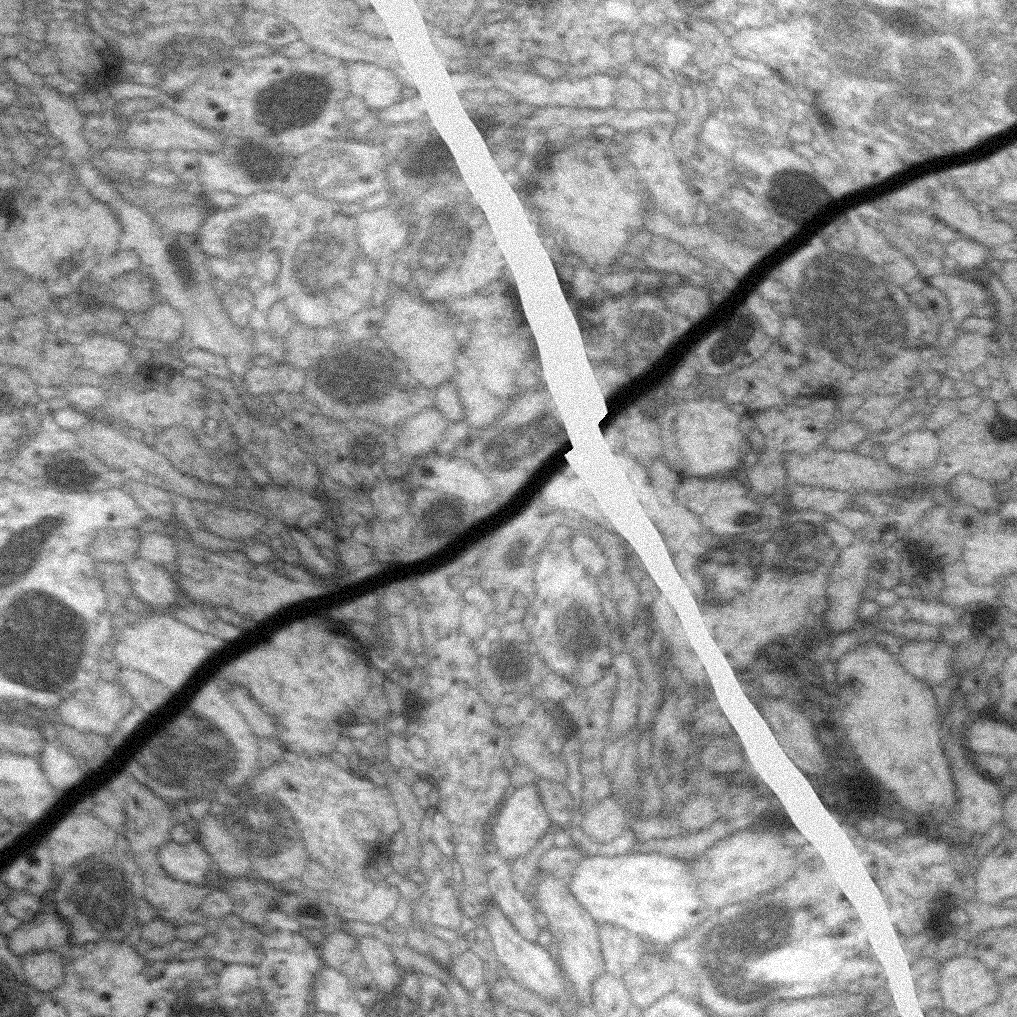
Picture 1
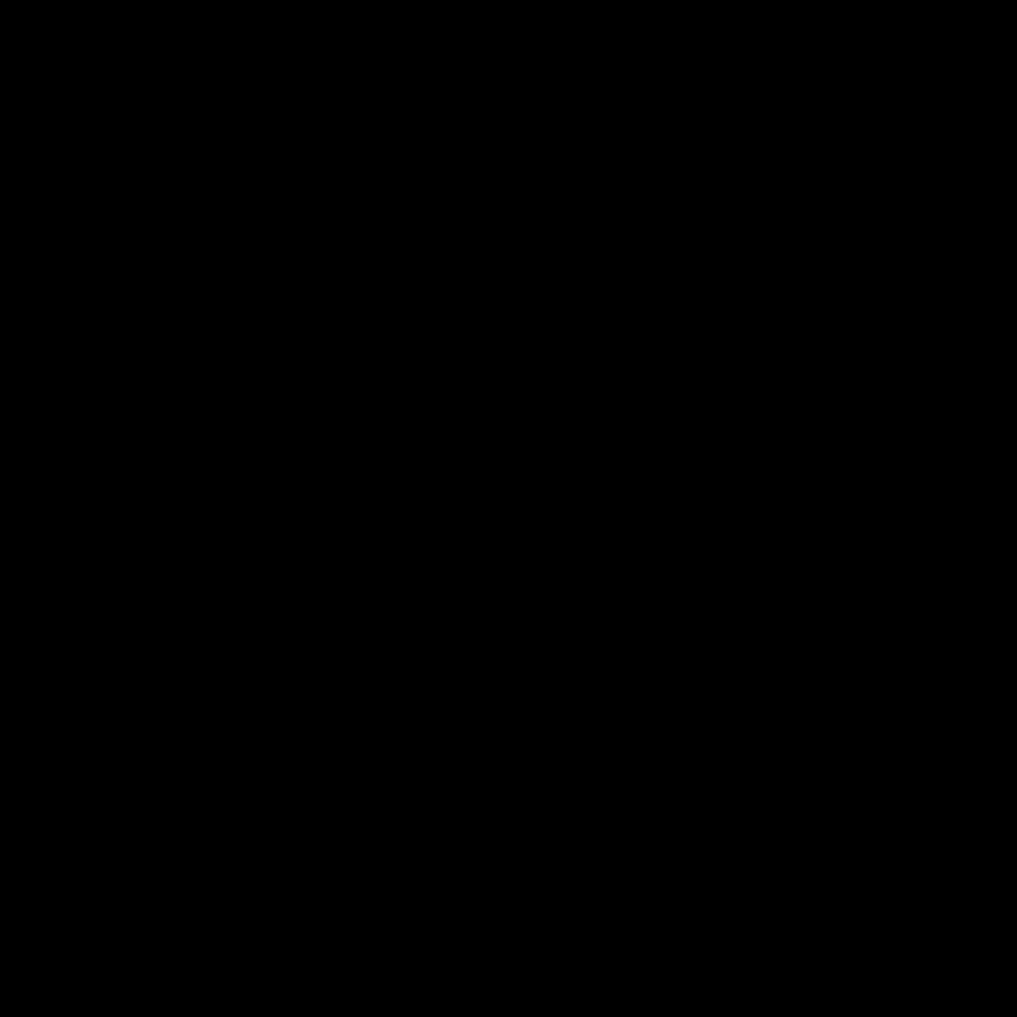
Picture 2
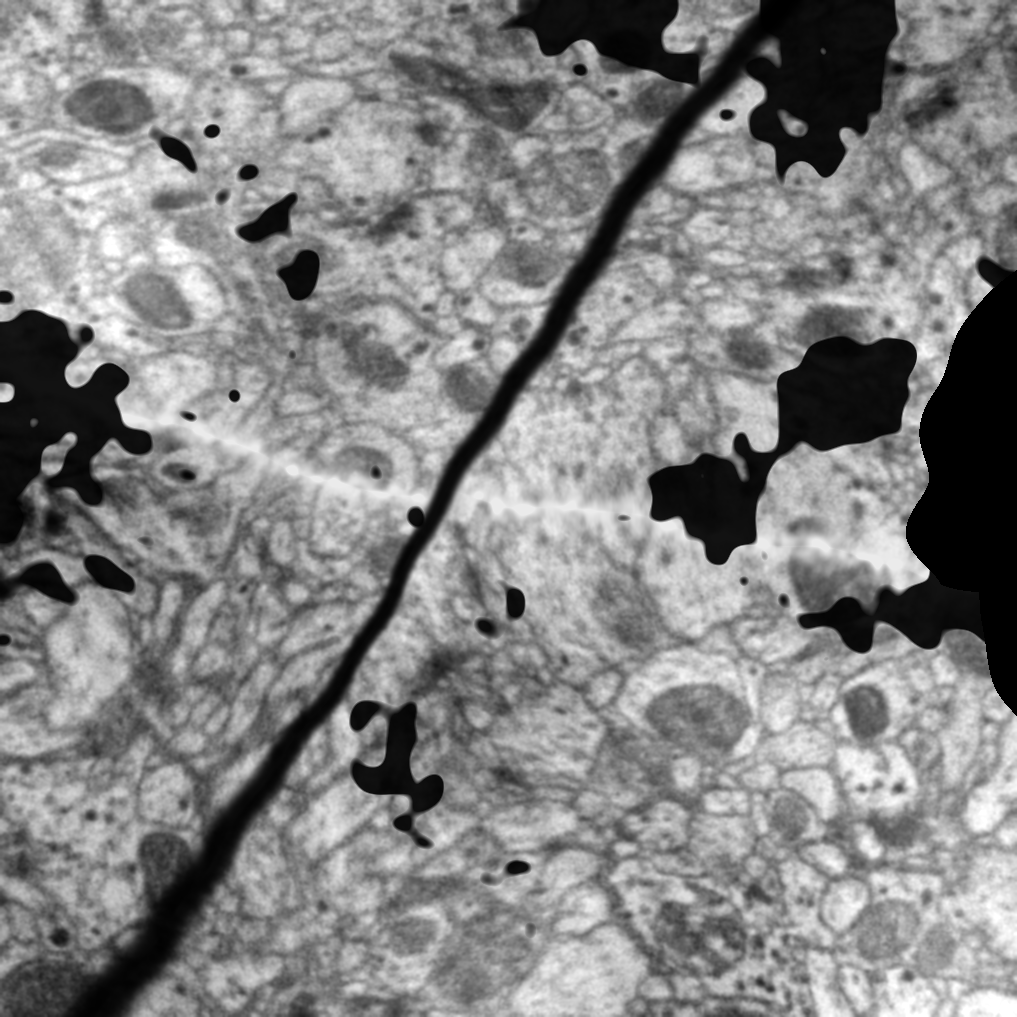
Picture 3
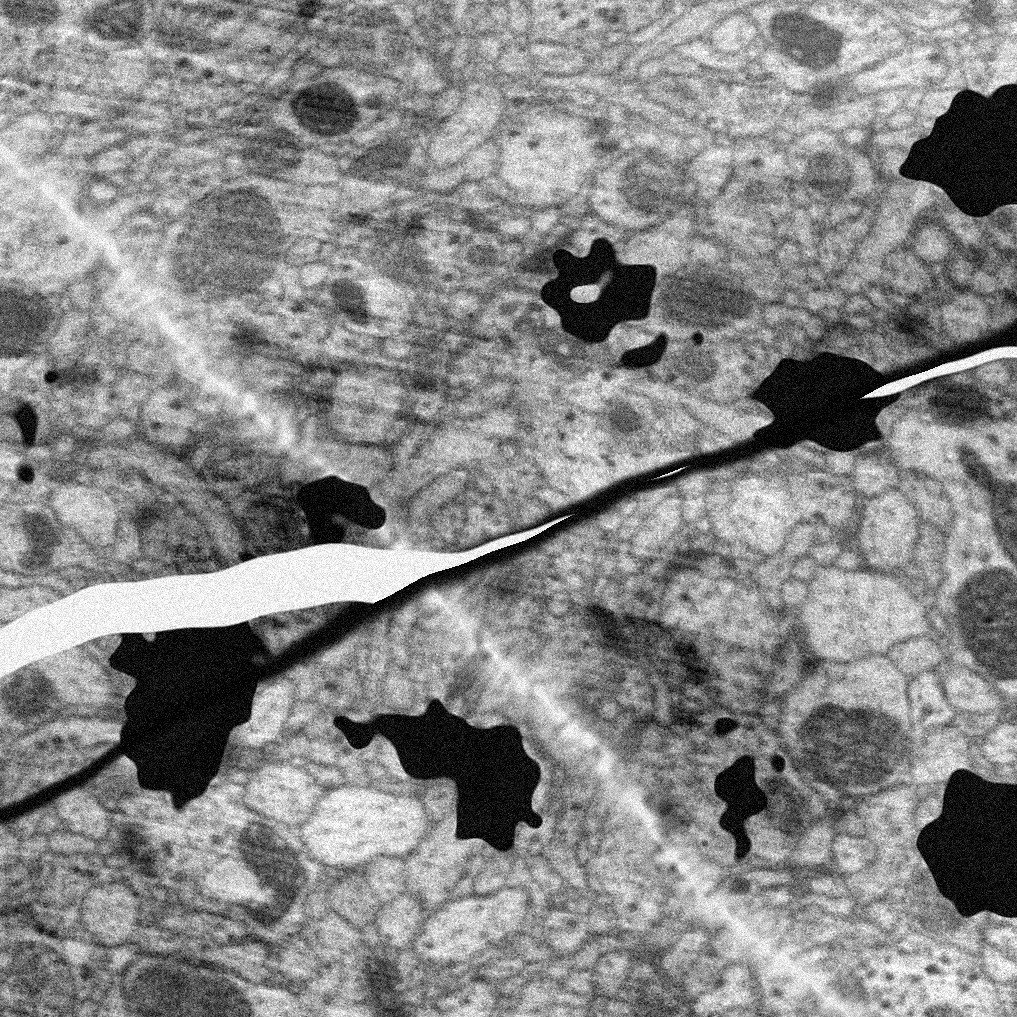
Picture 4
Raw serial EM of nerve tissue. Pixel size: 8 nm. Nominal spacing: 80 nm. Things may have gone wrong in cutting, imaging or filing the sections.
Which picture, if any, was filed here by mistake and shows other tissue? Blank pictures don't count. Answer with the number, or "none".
none

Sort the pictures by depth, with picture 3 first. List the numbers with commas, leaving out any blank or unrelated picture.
3, 1, 4

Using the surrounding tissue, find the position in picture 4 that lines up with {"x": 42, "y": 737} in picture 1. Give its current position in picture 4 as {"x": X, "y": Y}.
{"x": 1014, "y": 721}

